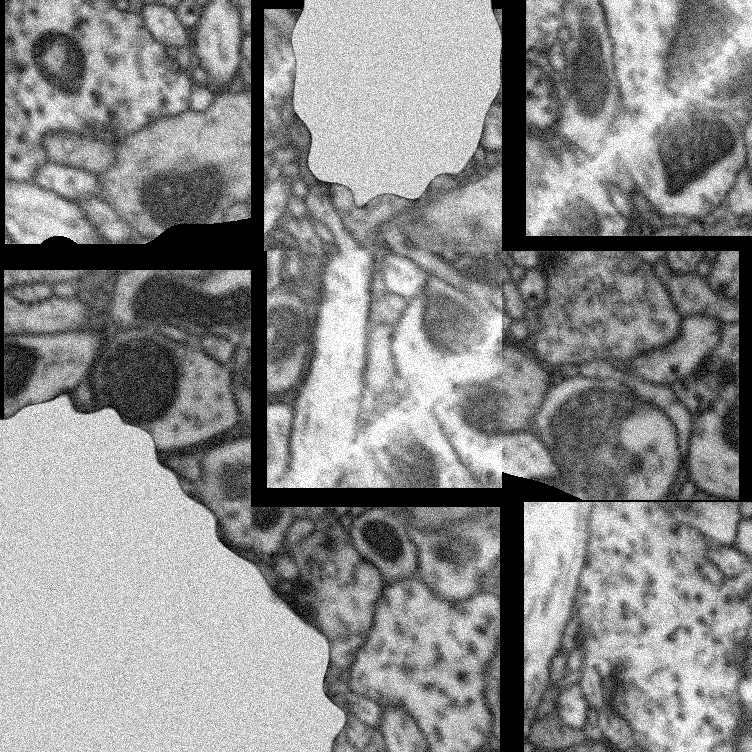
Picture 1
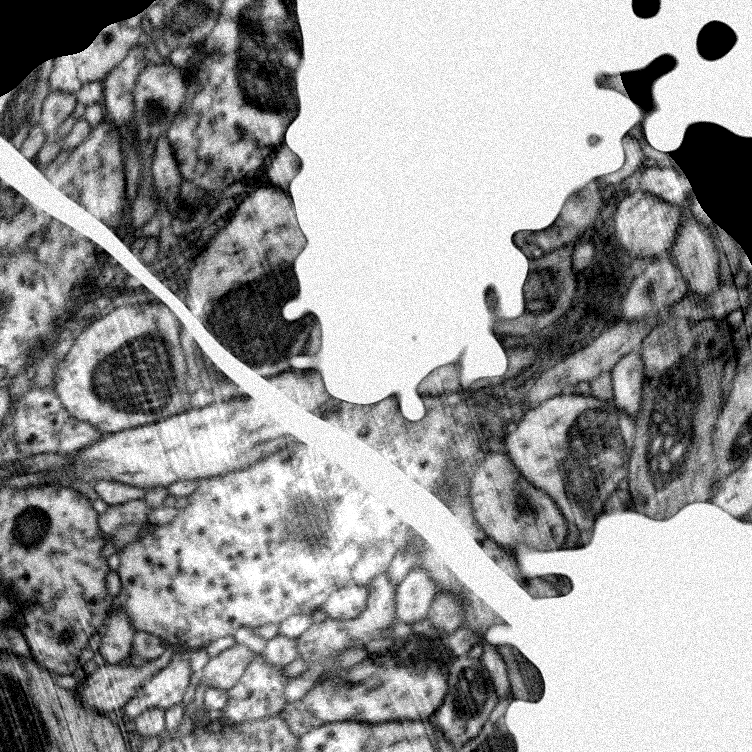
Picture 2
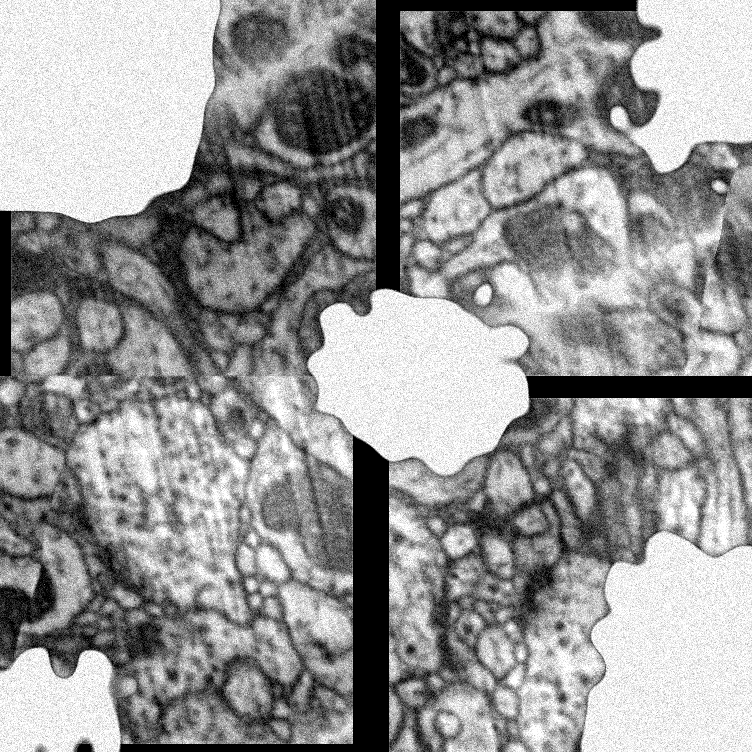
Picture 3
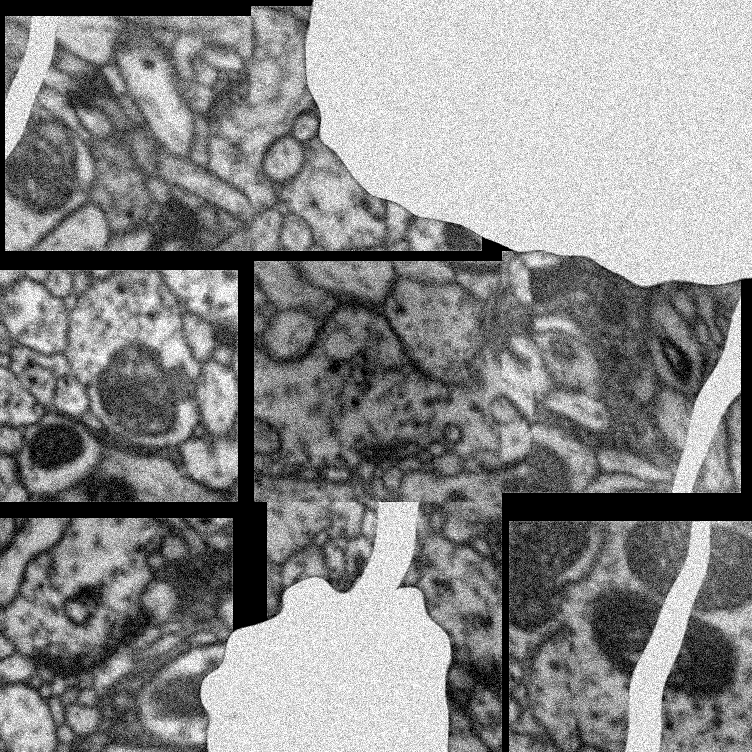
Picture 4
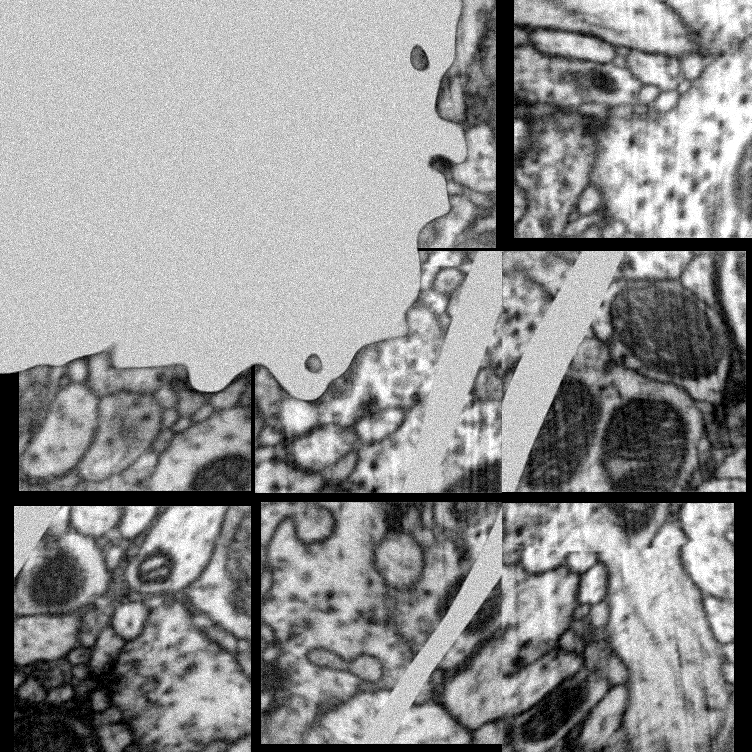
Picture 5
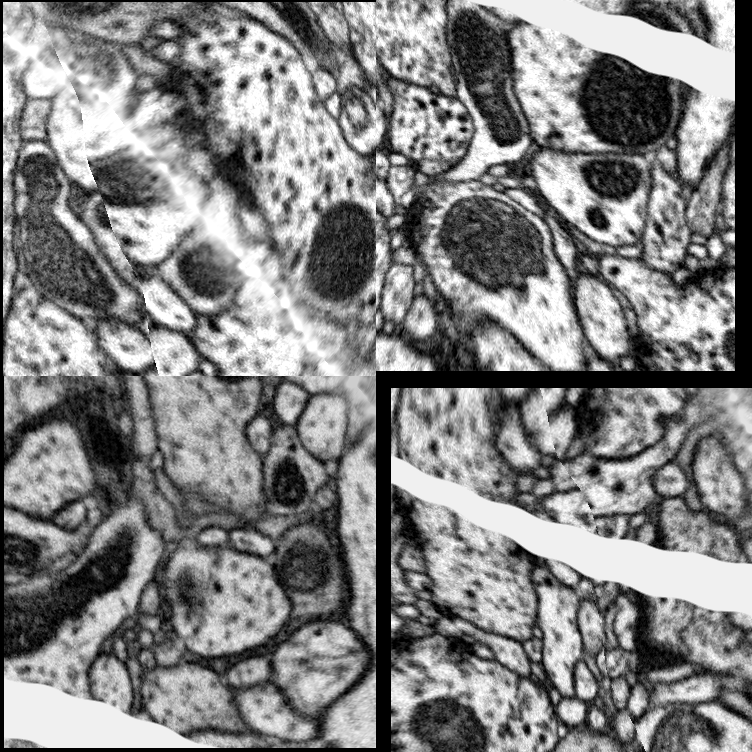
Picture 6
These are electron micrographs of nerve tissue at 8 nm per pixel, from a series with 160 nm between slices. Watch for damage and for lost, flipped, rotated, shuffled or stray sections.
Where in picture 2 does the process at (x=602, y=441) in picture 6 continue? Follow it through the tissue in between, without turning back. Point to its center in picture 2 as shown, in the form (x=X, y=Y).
(x=403, y=684)

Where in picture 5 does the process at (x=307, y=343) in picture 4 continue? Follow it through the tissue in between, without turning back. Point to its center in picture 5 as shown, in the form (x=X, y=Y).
(x=398, y=561)

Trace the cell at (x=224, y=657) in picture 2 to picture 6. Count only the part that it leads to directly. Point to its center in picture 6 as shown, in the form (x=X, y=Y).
(x=593, y=635)

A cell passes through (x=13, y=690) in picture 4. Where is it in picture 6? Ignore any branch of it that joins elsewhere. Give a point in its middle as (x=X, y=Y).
(x=110, y=683)

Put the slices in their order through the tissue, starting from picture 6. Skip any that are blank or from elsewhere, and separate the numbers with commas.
6, 1, 2, 3, 5, 4

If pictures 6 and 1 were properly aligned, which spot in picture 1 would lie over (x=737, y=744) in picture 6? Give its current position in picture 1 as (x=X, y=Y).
(x=662, y=428)

